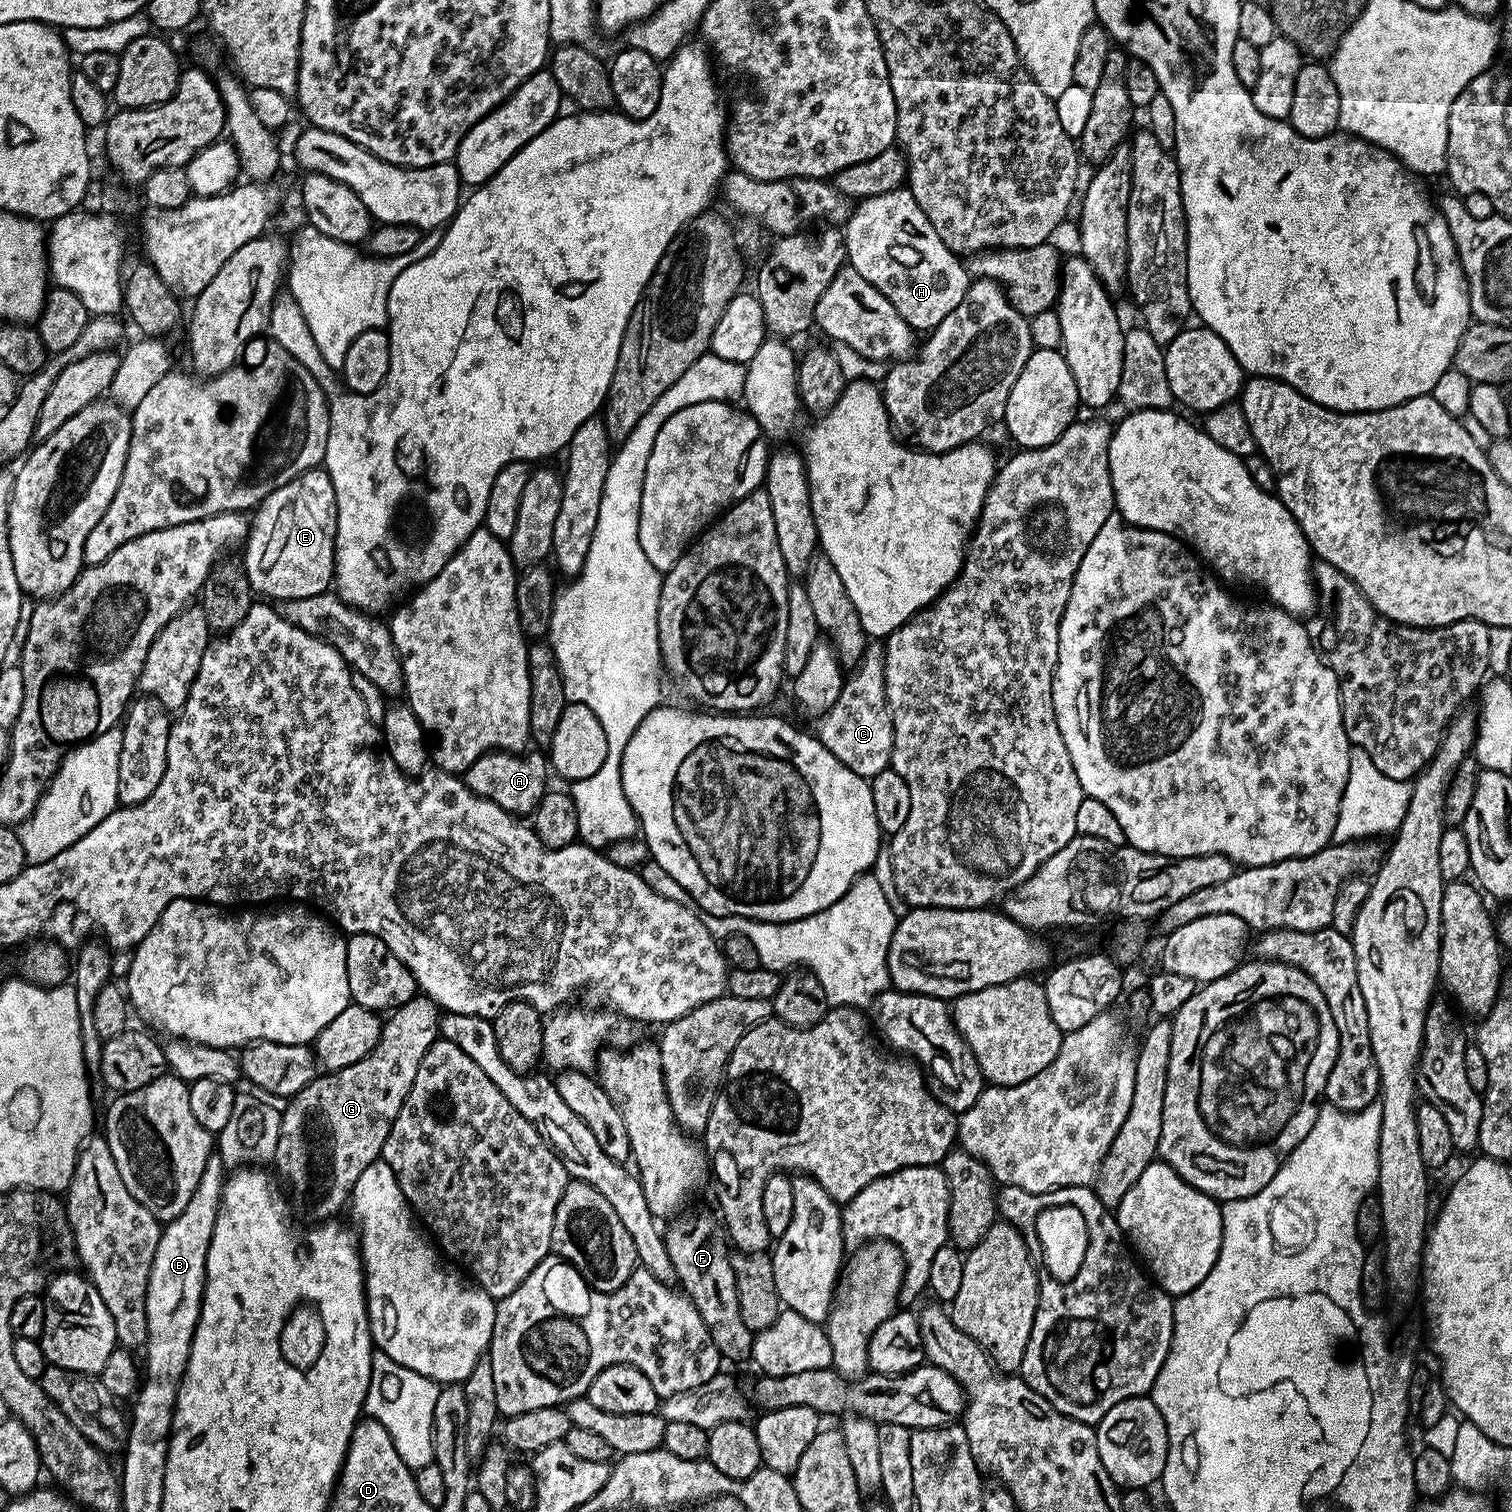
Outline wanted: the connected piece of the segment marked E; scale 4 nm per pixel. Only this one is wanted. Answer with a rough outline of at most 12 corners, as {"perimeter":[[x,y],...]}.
{"perimeter":[[323,467],[278,485],[242,548],[253,593],[333,587],[336,499]]}

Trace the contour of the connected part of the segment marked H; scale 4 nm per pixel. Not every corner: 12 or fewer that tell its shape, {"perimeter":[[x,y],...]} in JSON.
{"perimeter":[[911,188],[859,201],[847,263],[912,329],[936,328],[970,273]]}

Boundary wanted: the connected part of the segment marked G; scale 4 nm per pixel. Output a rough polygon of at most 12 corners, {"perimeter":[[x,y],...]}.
{"perimeter":[[413,996],[281,1111],[275,1175],[313,1221],[381,1159],[441,1009]]}

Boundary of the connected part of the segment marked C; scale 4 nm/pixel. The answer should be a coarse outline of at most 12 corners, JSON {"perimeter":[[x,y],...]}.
{"perimeter":[[872,642],[817,740],[854,774],[892,763],[884,650]]}

